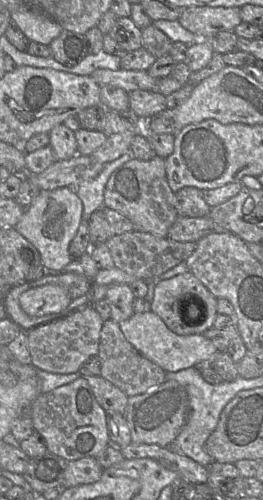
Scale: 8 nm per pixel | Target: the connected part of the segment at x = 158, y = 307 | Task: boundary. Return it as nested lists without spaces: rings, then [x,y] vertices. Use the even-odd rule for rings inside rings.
[[[187,271],[183,274],[174,276],[167,280],[159,281],[154,288],[153,301],[151,302],[151,311],[158,315],[166,326],[178,335],[202,334],[206,330],[213,327],[217,315],[218,299],[198,280],[191,272]],[[190,299],[198,302],[187,302]],[[196,304],[201,308],[204,315],[204,321],[197,325],[187,324],[183,320],[183,308]]]

